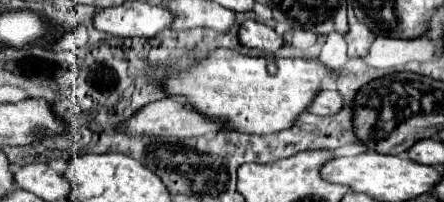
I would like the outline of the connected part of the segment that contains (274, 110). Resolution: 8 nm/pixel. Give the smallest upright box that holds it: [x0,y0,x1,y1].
[165,49,333,133]

